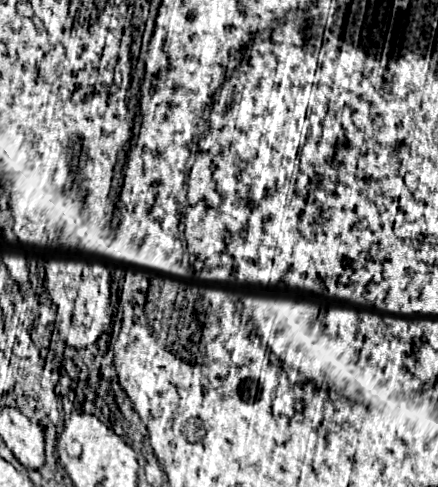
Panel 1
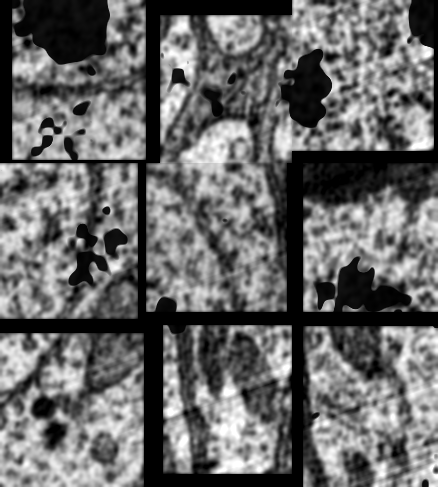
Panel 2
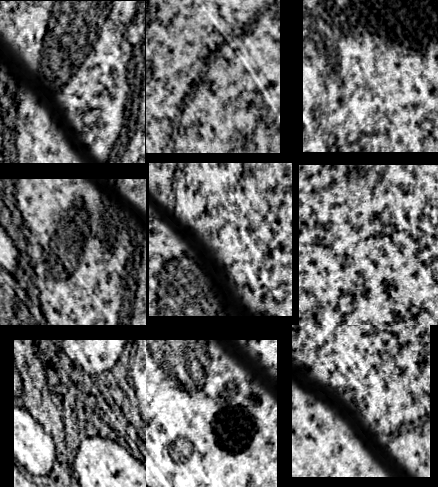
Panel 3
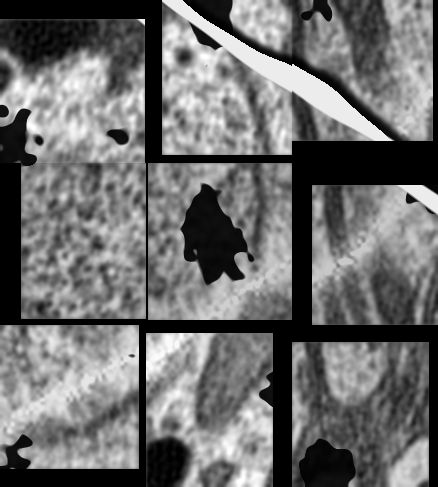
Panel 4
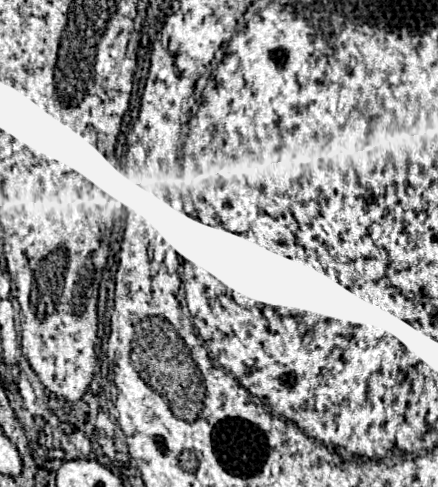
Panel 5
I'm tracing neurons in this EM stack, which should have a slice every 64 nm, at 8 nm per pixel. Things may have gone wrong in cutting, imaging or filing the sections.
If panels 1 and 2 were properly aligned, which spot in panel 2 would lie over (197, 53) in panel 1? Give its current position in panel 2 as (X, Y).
(226, 199)

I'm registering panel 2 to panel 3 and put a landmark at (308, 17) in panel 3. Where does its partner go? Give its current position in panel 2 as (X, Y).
(436, 172)

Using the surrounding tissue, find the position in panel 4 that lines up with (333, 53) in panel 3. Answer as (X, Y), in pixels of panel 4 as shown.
(117, 65)

